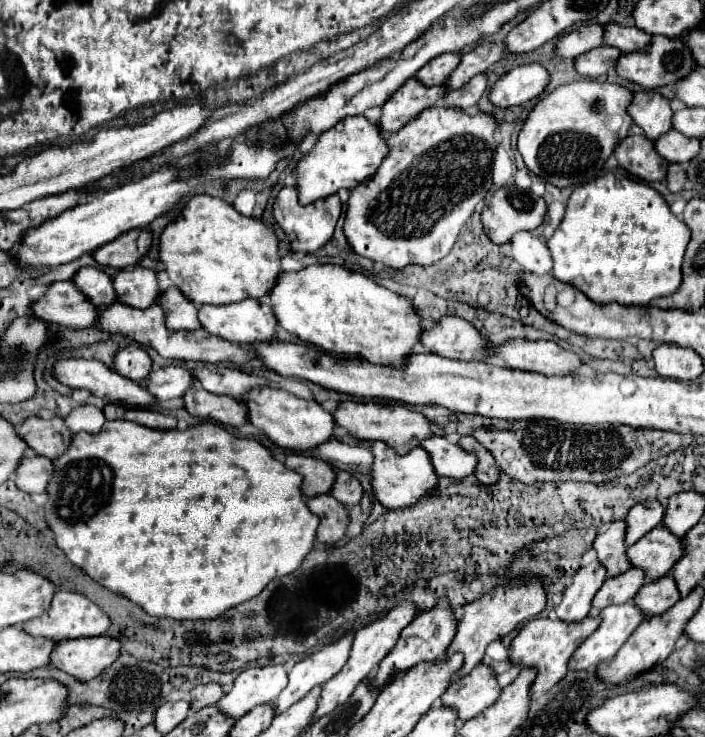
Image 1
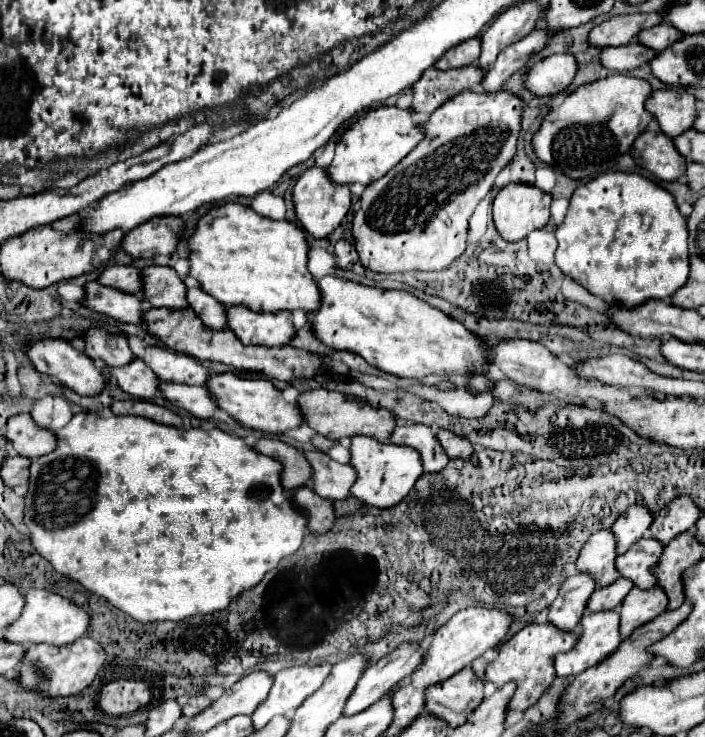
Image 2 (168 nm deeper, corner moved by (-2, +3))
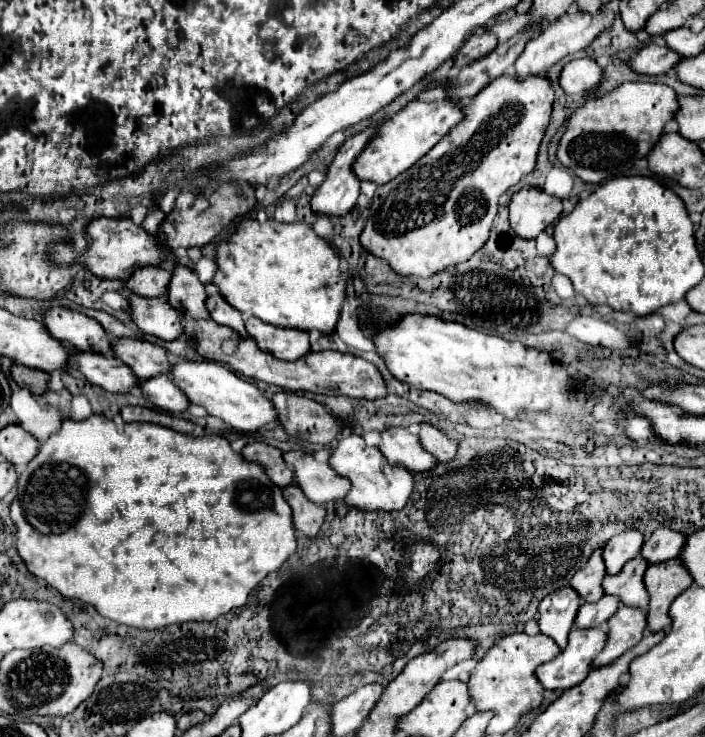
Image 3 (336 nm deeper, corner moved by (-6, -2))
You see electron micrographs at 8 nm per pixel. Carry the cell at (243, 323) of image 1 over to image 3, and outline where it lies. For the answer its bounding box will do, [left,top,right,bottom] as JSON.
[246,317,310,361]

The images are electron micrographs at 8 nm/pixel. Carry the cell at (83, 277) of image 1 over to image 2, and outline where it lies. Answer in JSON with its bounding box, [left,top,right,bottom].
[98,266,142,296]

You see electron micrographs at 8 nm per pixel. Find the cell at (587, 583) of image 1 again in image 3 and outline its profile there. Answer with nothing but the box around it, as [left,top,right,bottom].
[540,587,582,649]

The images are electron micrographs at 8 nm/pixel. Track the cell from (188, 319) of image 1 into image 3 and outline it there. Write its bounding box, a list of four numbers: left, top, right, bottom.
[206,295,248,335]

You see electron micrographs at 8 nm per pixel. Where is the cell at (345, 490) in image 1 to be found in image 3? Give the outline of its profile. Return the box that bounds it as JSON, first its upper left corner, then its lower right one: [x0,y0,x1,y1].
[284,451,350,505]

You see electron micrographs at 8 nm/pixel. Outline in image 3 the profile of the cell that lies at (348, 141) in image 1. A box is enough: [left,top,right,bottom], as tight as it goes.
[352,99,462,185]

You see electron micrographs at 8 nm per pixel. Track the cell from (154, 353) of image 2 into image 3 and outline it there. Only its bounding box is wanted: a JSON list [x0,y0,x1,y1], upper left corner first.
[112,339,172,379]

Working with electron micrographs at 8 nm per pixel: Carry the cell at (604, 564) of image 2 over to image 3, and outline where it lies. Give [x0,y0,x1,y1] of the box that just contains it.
[570,549,606,603]

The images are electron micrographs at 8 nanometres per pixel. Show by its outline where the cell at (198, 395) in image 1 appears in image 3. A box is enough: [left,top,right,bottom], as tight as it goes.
[142,375,192,413]

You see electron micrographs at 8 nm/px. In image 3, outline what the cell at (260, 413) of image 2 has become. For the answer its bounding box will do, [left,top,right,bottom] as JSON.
[172,361,278,433]

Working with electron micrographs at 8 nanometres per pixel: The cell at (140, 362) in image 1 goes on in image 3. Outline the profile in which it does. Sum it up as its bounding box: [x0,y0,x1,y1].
[44,307,112,353]

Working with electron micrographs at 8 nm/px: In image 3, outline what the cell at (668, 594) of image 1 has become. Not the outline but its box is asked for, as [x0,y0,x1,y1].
[594,605,646,667]

